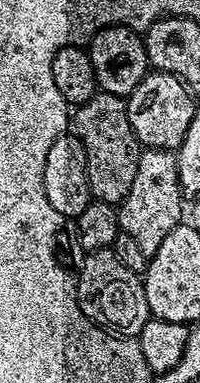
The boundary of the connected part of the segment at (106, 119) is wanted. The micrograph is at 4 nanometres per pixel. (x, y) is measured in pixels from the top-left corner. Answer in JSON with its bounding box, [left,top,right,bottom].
[71,90,142,204]

